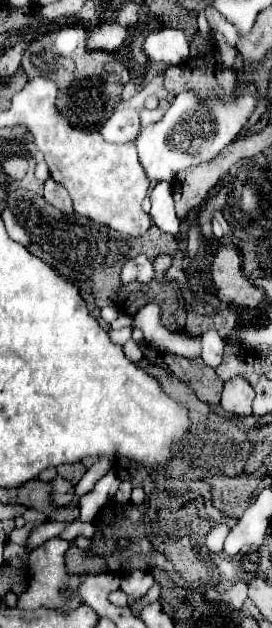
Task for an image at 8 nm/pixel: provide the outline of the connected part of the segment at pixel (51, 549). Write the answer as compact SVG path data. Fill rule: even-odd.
M49 539L45 545L37 547L35 551L31 551L29 555L29 569L31 569L31 583L27 587L25 593L19 595L17 607L19 609L39 609L39 607L47 607L47 609L57 609L57 611L73 611L75 607L83 605L83 597L79 595L79 577L71 577L65 565L65 551L69 549L69 543L63 539Z

